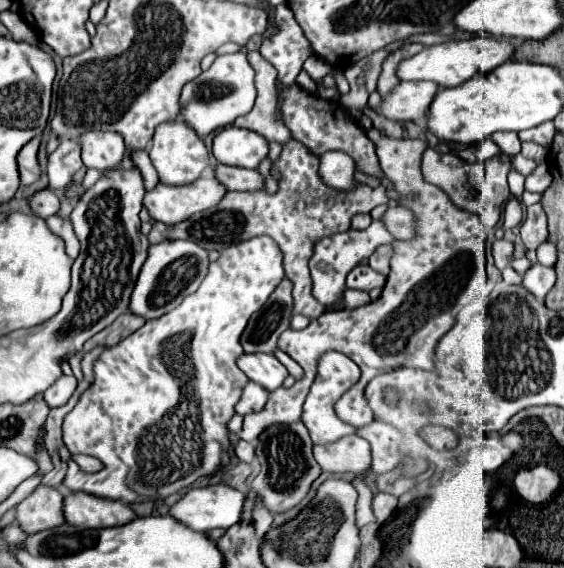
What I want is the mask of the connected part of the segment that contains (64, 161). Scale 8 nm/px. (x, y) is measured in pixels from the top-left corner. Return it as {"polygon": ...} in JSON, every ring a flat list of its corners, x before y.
{"polygon":[[62,141,58,149,48,157,50,187,64,187,72,181,72,175,84,165,80,157,78,141]]}

